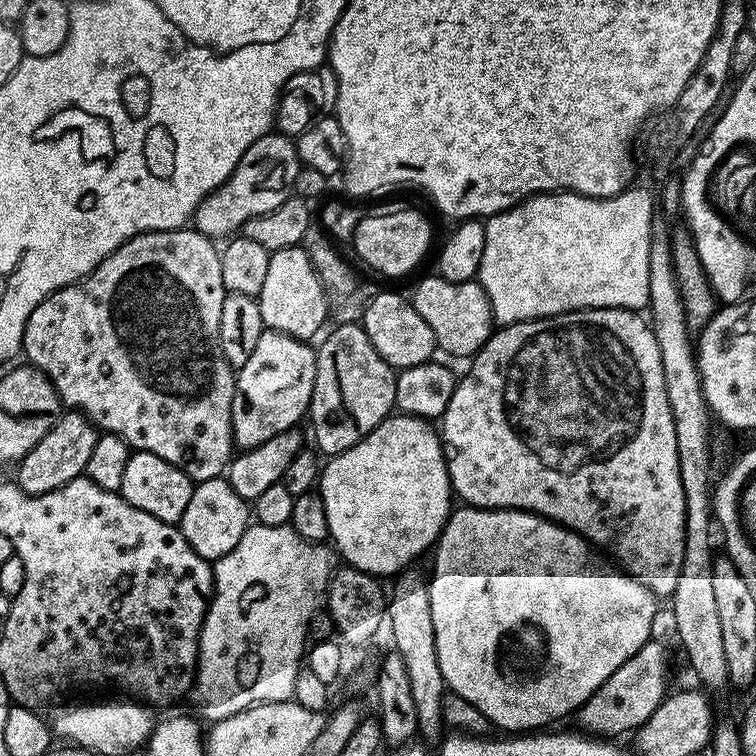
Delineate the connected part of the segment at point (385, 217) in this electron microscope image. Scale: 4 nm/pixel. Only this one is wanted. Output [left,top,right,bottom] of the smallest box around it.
[350,208,432,276]

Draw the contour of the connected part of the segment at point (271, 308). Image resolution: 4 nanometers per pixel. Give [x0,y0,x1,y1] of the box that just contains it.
[258,246,328,341]

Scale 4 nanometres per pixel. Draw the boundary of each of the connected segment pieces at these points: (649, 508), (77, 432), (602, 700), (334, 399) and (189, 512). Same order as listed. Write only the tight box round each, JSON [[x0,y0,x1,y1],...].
[[442,308,686,598],[14,410,97,496],[578,642,669,738],[310,323,397,457],[178,479,250,562]]

